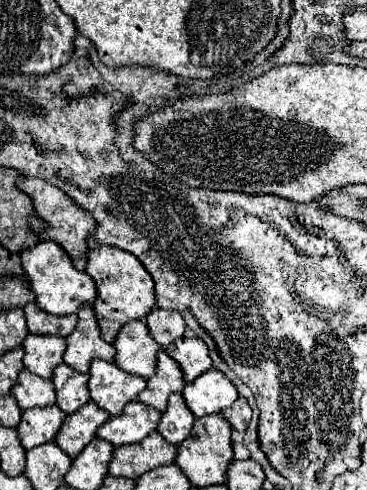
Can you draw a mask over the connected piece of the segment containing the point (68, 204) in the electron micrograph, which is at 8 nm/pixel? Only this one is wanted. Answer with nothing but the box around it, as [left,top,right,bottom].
[17,176,95,270]

